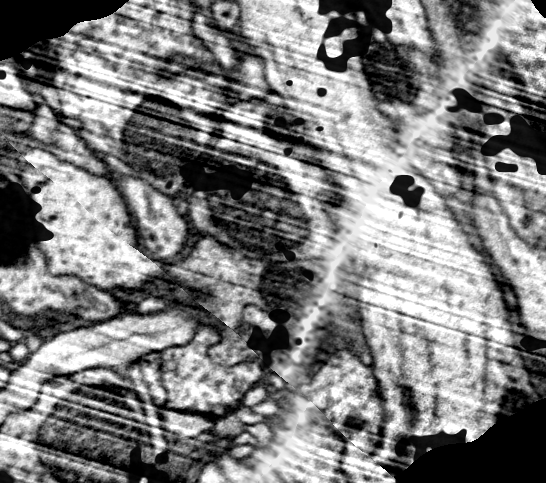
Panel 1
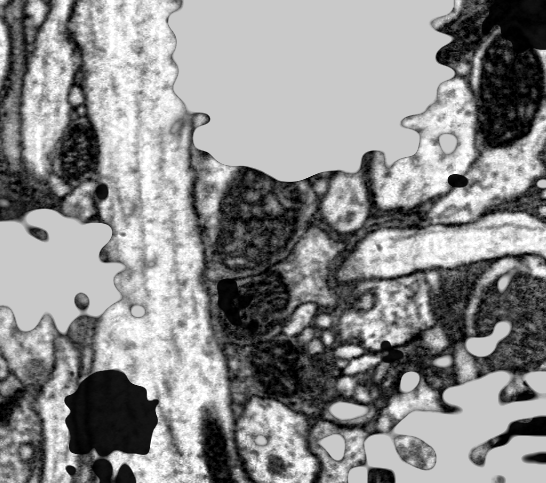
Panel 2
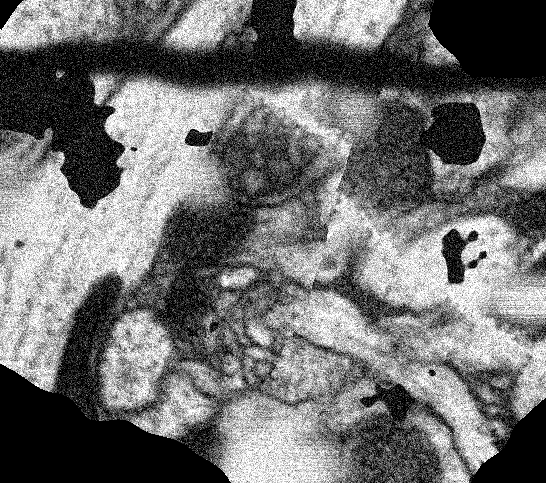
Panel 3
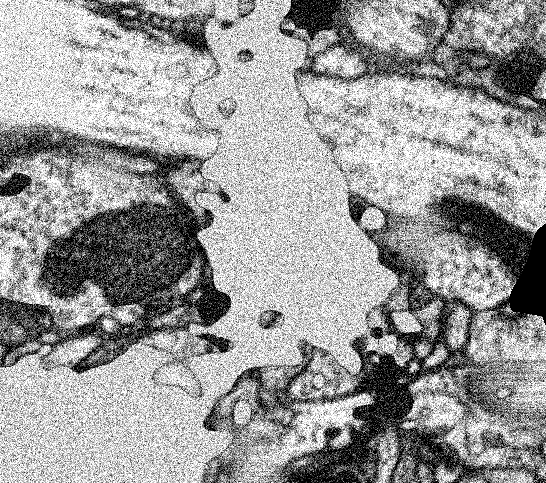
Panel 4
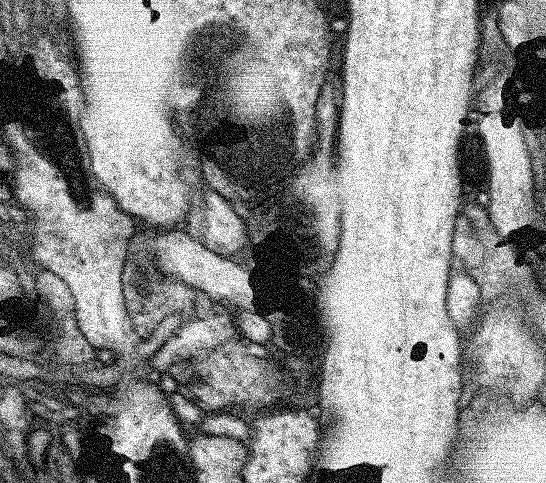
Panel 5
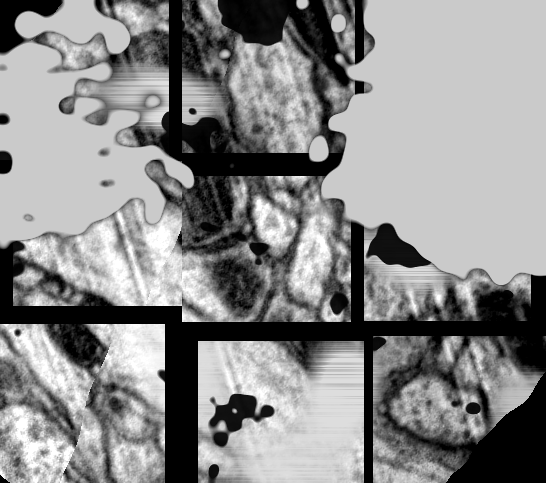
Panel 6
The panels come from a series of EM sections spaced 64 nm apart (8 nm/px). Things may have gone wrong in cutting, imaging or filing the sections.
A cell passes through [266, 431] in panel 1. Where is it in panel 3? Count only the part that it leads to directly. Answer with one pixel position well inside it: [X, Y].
[236, 382]

